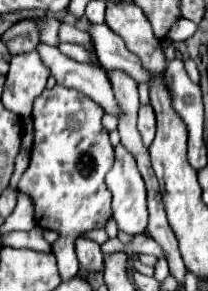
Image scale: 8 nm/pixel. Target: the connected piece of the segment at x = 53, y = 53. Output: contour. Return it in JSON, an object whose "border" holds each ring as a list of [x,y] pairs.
{"border":[[[41,43],[37,47],[43,63],[51,69],[51,75],[57,79],[59,85],[63,87],[73,87],[87,97],[91,97],[95,103],[103,107],[105,113],[111,115],[121,115],[121,107],[117,107],[111,83],[101,67],[87,65],[87,63],[77,63],[69,57],[65,57],[57,47]]]}

